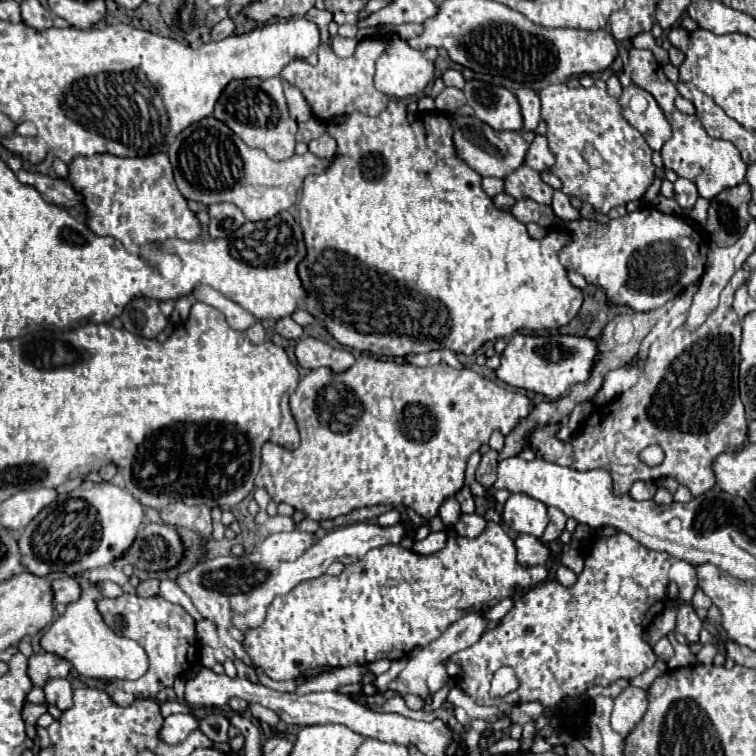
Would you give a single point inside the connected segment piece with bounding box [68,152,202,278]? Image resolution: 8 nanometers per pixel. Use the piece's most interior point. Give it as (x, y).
(134, 200)

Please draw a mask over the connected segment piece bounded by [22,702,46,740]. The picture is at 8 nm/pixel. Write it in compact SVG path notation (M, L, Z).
M26 702L24 704L24 710L22 710L22 718L24 718L24 722L26 722L26 734L32 738L32 740L36 740L36 720L42 716L46 712L46 706L42 704L30 704L30 702Z

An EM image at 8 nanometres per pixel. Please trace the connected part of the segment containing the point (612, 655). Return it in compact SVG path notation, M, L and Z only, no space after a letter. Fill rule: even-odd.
M618 532L610 538L596 538L586 552L584 570L572 588L564 588L558 582L544 582L532 588L514 604L514 608L500 620L496 628L486 630L476 644L452 656L452 662L460 664L466 674L458 682L460 688L478 702L490 698L488 690L492 674L500 666L512 666L516 670L516 678L520 678L520 686L516 690L518 702L540 700L544 706L556 706L564 696L574 698L566 710L556 712L562 718L564 730L574 736L578 730L582 730L586 720L584 706L576 700L578 696L582 696L590 686L610 686L620 678L632 680L656 664L658 658L652 646L642 638L642 632L654 614L664 610L668 568L672 562L674 558L668 552L650 550L624 532Z

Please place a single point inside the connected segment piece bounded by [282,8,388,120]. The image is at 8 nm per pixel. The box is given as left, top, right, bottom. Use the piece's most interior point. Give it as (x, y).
(335, 86)

